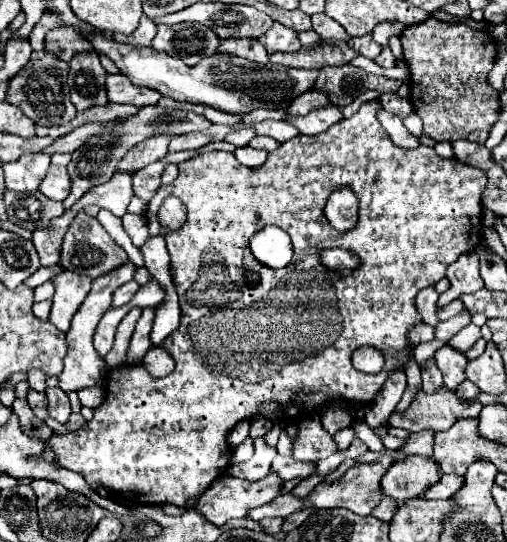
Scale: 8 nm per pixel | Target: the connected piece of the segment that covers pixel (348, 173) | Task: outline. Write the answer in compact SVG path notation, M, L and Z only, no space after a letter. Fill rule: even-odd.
M372 99L372 101L366 101L360 105L360 109L350 117L350 119L342 119L338 123L334 123L328 131L320 133L318 137L306 137L306 135L296 135L294 139L282 143L278 149L270 151L268 153L268 159L262 167L258 169L250 169L250 167L244 167L236 161L236 157L232 153L224 153L224 151L212 151L212 153L204 153L204 155L198 155L190 161L184 161L178 165L178 177L176 181L172 181L170 185L160 185L160 189L156 191L156 195L150 199L148 203L148 211L146 211L146 219L148 219L148 229L150 229L150 235L156 235L156 227L160 227L158 219L156 219L156 213L158 213L158 207L162 205L162 201L170 195L182 199L182 203L188 207L188 221L184 223L184 227L180 231L174 231L174 233L168 233L166 235L166 249L170 253L170 275L174 277L174 285L176 285L176 291L178 291L178 297L180 297L180 309L182 309L182 319L180 319L180 327L178 331L168 337L164 341L164 349L172 353L174 361L176 361L176 369L174 373L170 373L168 377L164 379L154 379L146 373L146 369L142 365L124 365L124 367L118 367L118 369L112 369L110 375L108 375L108 385L106 385L106 399L104 403L94 411L94 419L90 423L86 423L84 427L80 427L78 431L72 431L68 435L52 435L52 439L48 441L48 447L54 451L56 455L56 465L58 467L66 467L70 471L76 471L80 473L92 487L98 487L98 485L104 485L108 487L112 493L120 495L122 499L126 499L128 503L136 503L136 505L164 505L164 503L172 503L172 505L178 505L178 507L186 507L188 499L196 499L200 497L214 479L218 479L228 463L230 463L230 445L228 445L228 433L240 423L240 421L246 421L246 419L256 419L258 417L258 411L260 411L260 405L264 401L276 401L282 405L284 409L284 417L290 417L290 419L298 419L298 417L308 417L310 413L316 413L318 409L324 409L330 401L336 401L336 399L346 399L350 405L364 405L364 403L372 403L374 397L378 395L378 391L382 389L386 377L390 371L394 369L404 369L406 361L408 361L408 343L406 343L406 333L412 325L416 325L420 321L420 315L414 307L414 297L420 289L424 287L430 287L430 285L436 285L442 277L446 277L446 267L456 261L462 253L468 253L468 251L474 251L480 237L478 237L478 227L482 227L482 189L486 187L486 173L482 173L482 169L474 169L470 165L462 165L462 161L454 161L454 159L444 159L440 157L434 147L420 147L420 149L400 149L396 147L388 133L382 129L376 113L382 109L380 101L378 99ZM340 187L348 187L354 191L354 195L358 197L358 223L354 229L346 231L346 233L340 233L336 231L326 215L324 215L324 207L326 207L326 201L330 197L332 191L340 189ZM266 225L278 225L280 229L284 229L292 243L294 243L294 257L314 257L314 261L320 261L320 251L324 249L334 249L334 247L340 247L340 249L346 249L346 251L352 251L356 253L360 259L362 259L362 265L358 271L354 271L352 275L348 277L342 277L342 275L336 275L336 273L328 273L328 269L324 265L320 265L318 273L322 273L322 277L326 277L326 281L332 281L332 289L326 289L326 293L322 293L322 289L314 289L314 317L310 317L312 325L314 325L314 333L306 339L306 341L294 341L294 361L282 361L282 365L274 365L274 361L266 361L266 345L262 345L262 341L258 341L258 333L254 333L254 325L252 325L252 317L254 317L254 307L256 307L256 325L258 321L262 321L262 301L266 301L266 293L270 293L270 289L274 289L274 285L278 285L278 281L282 281L282 277L290 277L290 265L286 269L270 269L270 267L264 267L260 263L256 263L252 259L248 259L250 255L250 249L248 249L248 237L260 229L264 229ZM246 271L256 271L260 275L260 283L254 285L252 289L248 289L248 283L244 281L244 275ZM364 345L370 345L374 349L378 349L382 355L384 355L384 367L380 373L362 373L358 369L354 369L352 365L352 353L358 349L358 347L364 347Z

